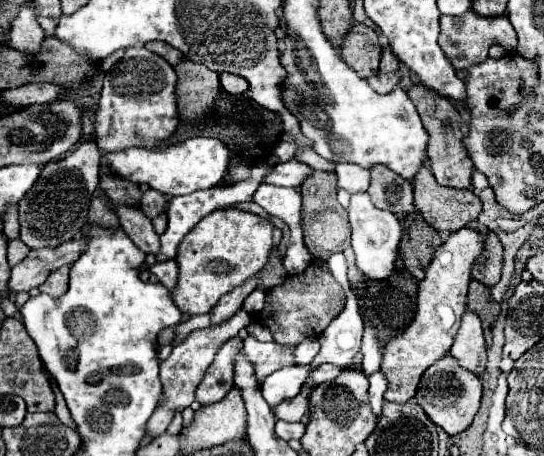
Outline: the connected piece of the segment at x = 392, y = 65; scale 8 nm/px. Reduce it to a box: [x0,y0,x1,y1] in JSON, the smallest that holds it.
[381,46,399,74]

